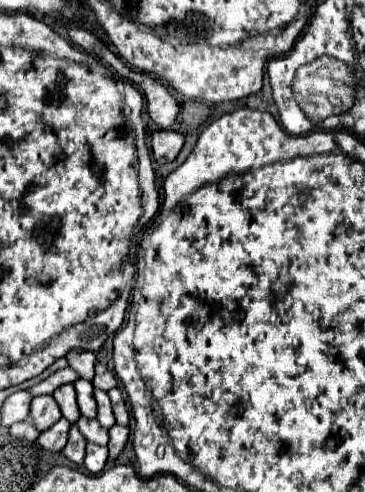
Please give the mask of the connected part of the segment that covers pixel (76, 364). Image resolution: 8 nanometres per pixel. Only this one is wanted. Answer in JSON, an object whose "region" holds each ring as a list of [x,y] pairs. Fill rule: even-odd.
{"region":[[[70,351],[66,355],[70,367],[78,371],[78,375],[86,381],[94,379],[94,367],[96,367],[96,355],[92,351]]]}

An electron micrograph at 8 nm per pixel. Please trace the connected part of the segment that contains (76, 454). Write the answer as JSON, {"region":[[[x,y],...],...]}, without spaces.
{"region":[[[72,425],[72,427],[70,427],[68,443],[66,443],[66,447],[62,449],[62,453],[64,453],[70,461],[74,461],[76,465],[82,465],[82,463],[84,463],[84,455],[86,455],[86,445],[88,445],[88,441],[84,439],[84,435],[78,431],[76,425]]]}

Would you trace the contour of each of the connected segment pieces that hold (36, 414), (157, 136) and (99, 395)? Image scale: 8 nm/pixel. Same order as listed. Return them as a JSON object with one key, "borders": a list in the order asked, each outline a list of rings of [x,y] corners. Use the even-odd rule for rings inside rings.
{"borders":[[[[42,395],[42,397],[34,397],[32,399],[30,419],[40,431],[50,429],[60,417],[62,417],[60,407],[58,407],[58,403],[54,403],[52,395]]],[[[156,131],[152,135],[152,151],[158,163],[170,163],[176,159],[184,145],[184,135],[176,131]]],[[[94,389],[94,397],[98,401],[98,421],[104,429],[110,429],[116,423],[116,419],[114,419],[114,413],[112,413],[108,393],[104,393],[102,389]]]]}

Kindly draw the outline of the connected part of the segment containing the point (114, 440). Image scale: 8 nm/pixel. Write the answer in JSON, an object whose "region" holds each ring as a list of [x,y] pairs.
{"region":[[[114,425],[110,429],[110,443],[108,443],[110,461],[114,461],[120,455],[120,451],[124,449],[124,445],[128,441],[128,433],[130,433],[130,429],[128,427],[122,427],[122,425]]]}

